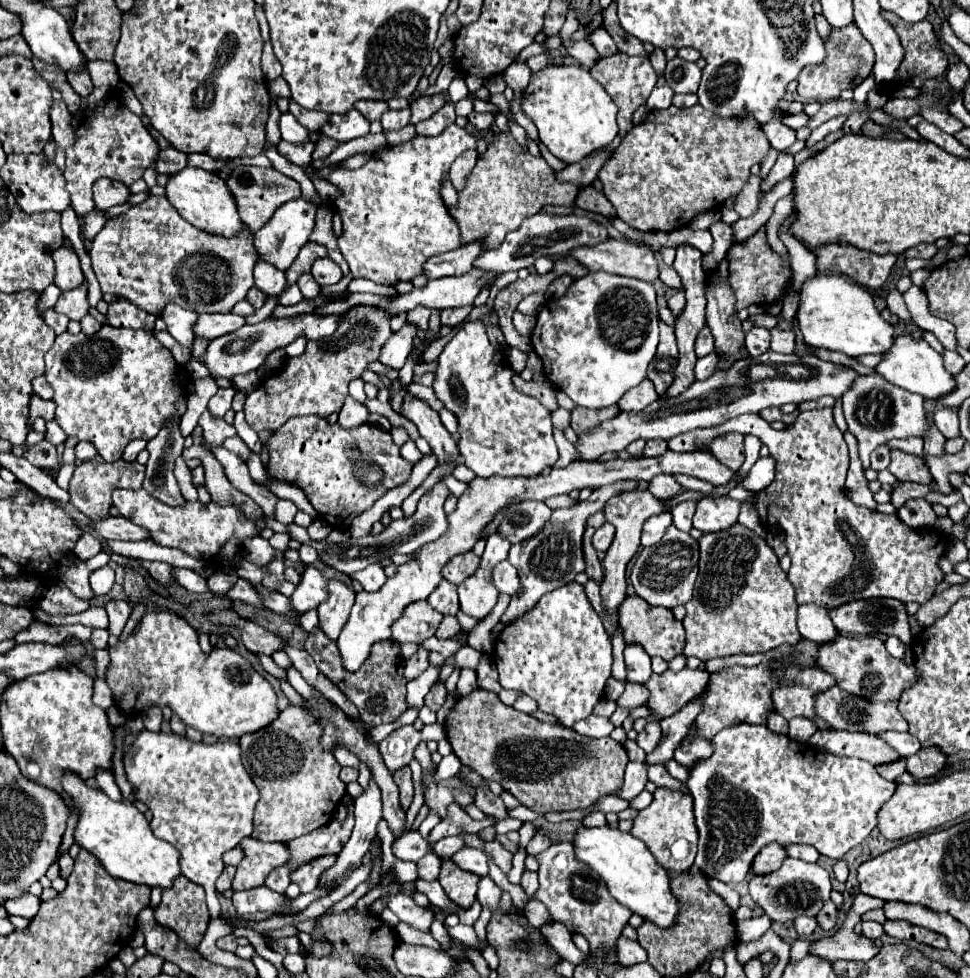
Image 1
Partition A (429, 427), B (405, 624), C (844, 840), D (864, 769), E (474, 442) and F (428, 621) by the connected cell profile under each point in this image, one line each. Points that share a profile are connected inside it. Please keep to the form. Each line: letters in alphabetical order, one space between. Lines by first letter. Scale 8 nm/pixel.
A
B F
C D
E

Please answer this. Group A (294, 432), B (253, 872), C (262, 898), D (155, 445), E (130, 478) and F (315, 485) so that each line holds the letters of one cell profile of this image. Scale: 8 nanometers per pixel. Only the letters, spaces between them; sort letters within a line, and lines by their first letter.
A F
B
C
D
E

